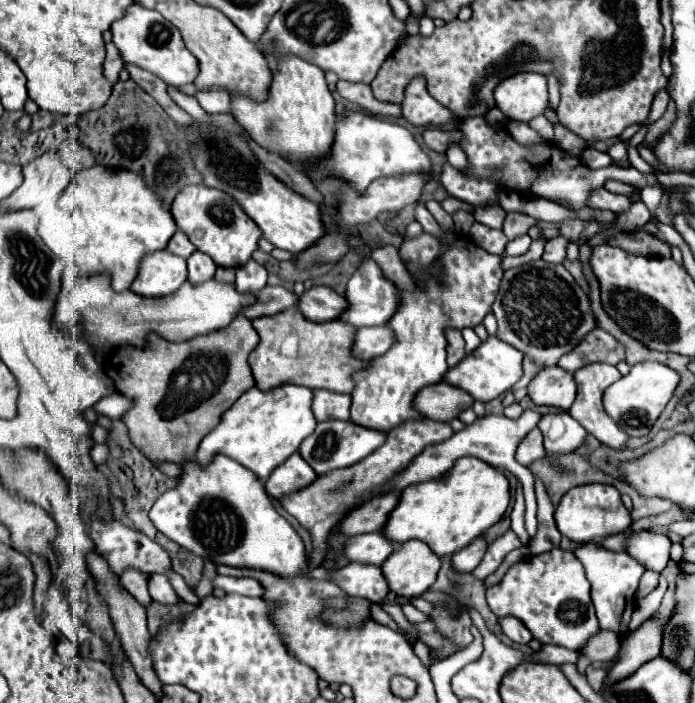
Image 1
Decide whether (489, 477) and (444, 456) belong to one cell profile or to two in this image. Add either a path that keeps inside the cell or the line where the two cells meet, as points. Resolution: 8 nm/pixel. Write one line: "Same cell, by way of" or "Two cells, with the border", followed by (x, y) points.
Two cells, with the border (441, 476), (444, 476), (444, 473), (447, 473), (457, 460), (460, 460), (460, 457), (465, 456), (477, 457), (488, 463), (488, 465), (503, 471)

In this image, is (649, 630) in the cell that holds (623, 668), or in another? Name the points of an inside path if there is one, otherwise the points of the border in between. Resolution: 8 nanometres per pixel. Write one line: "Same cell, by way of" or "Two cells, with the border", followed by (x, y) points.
Same cell, by way of (636, 649)

